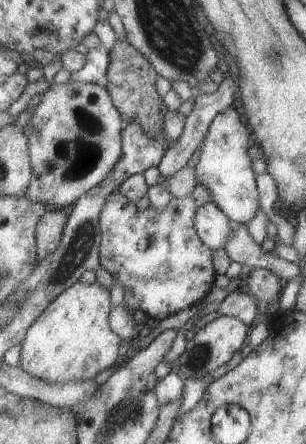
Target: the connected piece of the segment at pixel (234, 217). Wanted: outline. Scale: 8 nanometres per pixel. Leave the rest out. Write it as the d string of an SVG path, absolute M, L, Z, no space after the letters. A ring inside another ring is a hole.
M232 106L216 114L200 144L201 154L196 164L195 178L198 183L210 190L213 201L235 224L248 225L260 208L260 196L254 181L255 173L248 154L252 144L255 143L248 124L245 126L242 123L238 112Z

